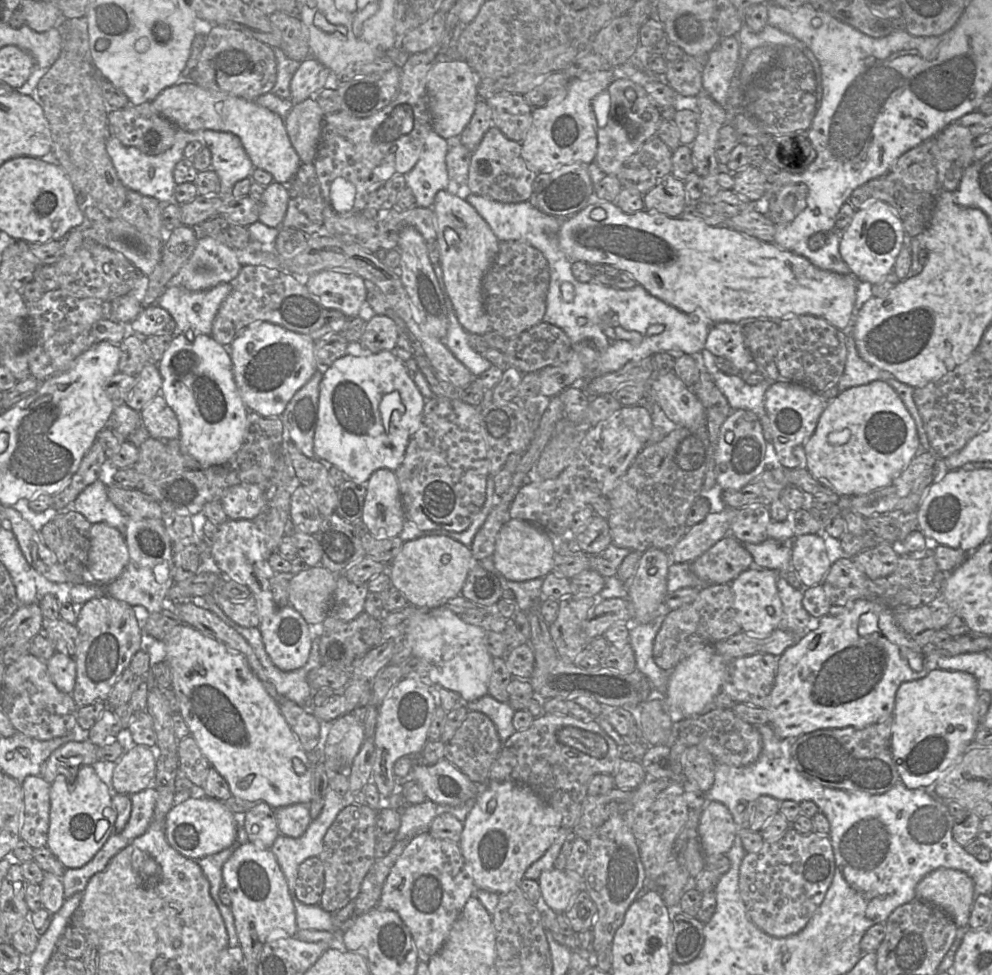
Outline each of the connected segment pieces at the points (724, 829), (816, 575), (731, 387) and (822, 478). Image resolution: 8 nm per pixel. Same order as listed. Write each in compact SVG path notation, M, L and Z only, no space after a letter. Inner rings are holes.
M707 802L701 811L698 836L705 856L726 855L738 827L729 809L721 802Z
M822 533L805 534L794 539L792 547L792 569L794 569L801 582L806 587L822 584L822 581L831 566L827 554L825 535Z
M771 362L763 370L764 380L756 385L747 384L740 375L727 374L719 369L713 374L713 380L720 392L726 397L732 410L750 410L754 412L762 425L766 440L765 470L782 466L779 463L775 448L772 444L770 422L765 410L765 393L770 385L781 379L775 362Z
M886 382L848 388L826 402L812 436L805 444L806 468L823 485L837 495L868 494L886 487L910 464L922 450L916 424L897 392Z

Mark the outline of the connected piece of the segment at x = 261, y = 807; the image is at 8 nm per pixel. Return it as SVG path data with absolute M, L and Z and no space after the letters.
M265 802L255 803L245 812L244 829L248 841L262 849L271 849L280 835L276 810Z

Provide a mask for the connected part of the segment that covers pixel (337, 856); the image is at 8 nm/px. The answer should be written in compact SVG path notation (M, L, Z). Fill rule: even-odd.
M348 804L339 812L324 836L319 855L324 866L324 889L319 905L331 914L356 899L363 879L375 861L376 814L377 811L367 804Z

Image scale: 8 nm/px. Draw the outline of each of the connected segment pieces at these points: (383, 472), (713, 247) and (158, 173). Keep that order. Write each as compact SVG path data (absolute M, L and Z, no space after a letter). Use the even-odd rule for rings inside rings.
M380 468L366 483L366 498L362 522L376 539L399 536L405 521L405 511L396 472Z
M599 199L596 204L589 203L575 215L564 219L558 233L558 239L561 250L571 259L571 261L582 261L588 265L609 265L621 272L627 272L632 275L637 284L644 287L644 289L652 296L684 313L693 313L696 310L701 310L705 313L711 324L719 322L744 324L755 319L779 320L785 316L806 314L821 317L842 331L847 329L849 324L852 323L852 310L856 300L858 280L851 273L842 275L819 269L806 258L784 250L772 242L758 240L726 226L709 226L699 218L683 219L681 217L669 217L664 214L650 212L646 209L643 209L635 214L625 214L615 205L614 202ZM599 207L605 210L606 218L602 221L595 221L591 218L591 213L595 208Z
M177 128L172 147L158 155L148 155L135 147L125 146L117 138L109 134L106 151L118 178L125 187L144 196L153 197L159 202L172 204L175 203L174 192L177 185L174 180L174 169L177 163L184 158L184 150L187 144L194 140L201 140L202 132L189 132Z

